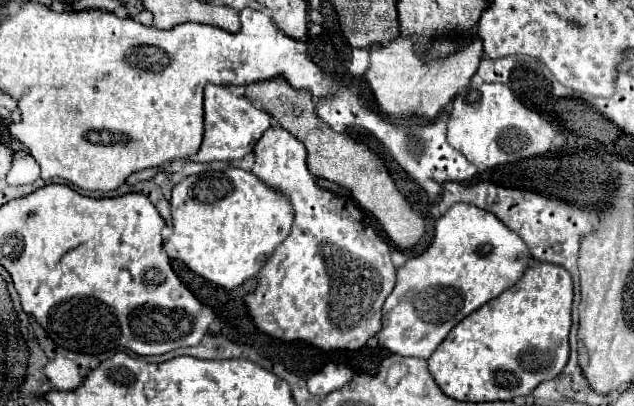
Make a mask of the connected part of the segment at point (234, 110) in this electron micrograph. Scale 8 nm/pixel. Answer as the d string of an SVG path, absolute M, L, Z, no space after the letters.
M209 83L205 87L203 111L205 111L203 143L201 143L201 149L191 157L191 161L197 161L197 163L243 159L247 153L253 151L255 143L271 127L269 115L265 109L255 107L247 97L237 97L227 87L221 87L221 85Z

